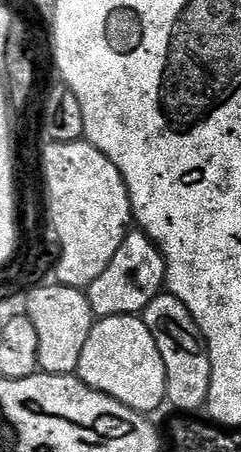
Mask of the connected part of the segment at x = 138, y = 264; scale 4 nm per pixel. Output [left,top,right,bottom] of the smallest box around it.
[85,231,167,318]

